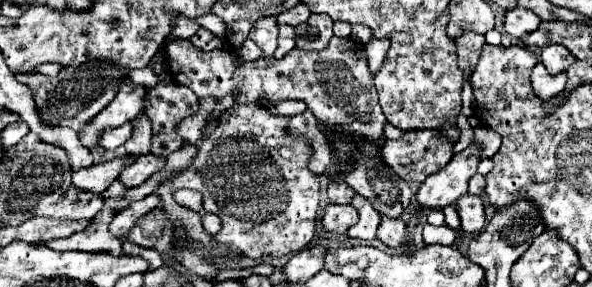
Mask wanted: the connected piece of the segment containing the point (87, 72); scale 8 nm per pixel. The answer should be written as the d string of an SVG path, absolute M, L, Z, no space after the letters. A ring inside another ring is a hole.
M96 59L86 61L78 67L62 67L56 77L42 73L16 73L16 77L18 81L30 85L32 93L38 97L38 111L42 113L42 121L72 127L74 131L78 131L116 97L122 83L128 83L128 71L130 69L120 67L114 61Z

